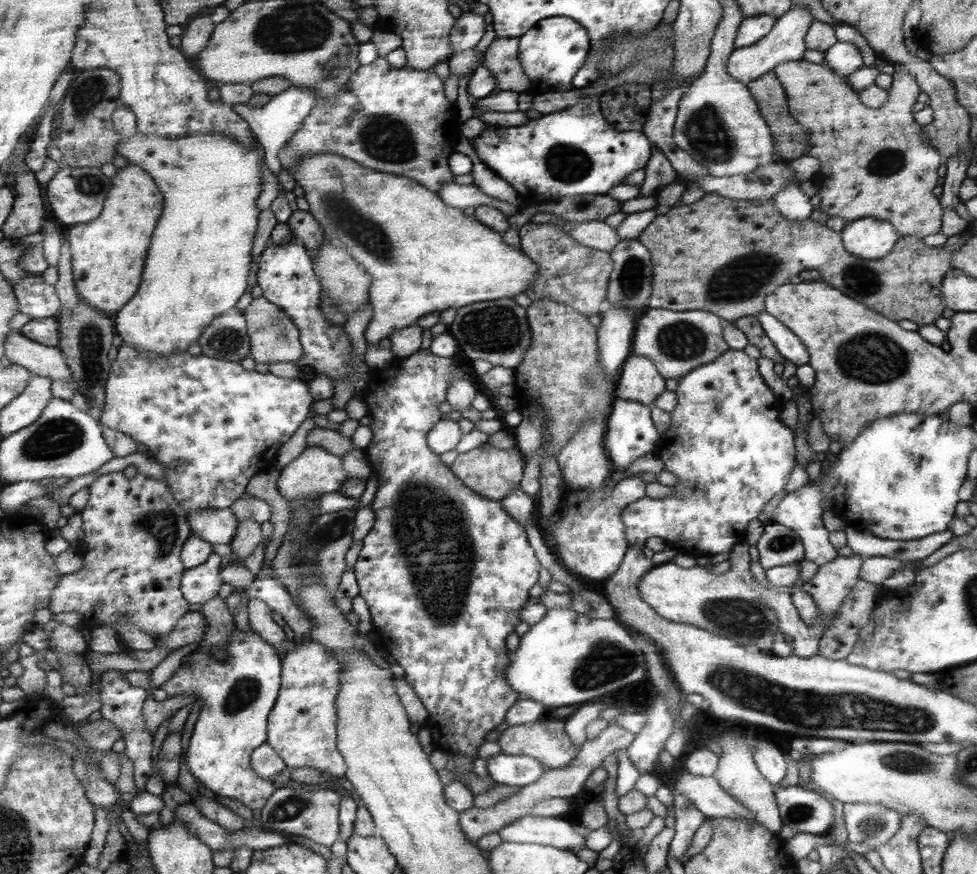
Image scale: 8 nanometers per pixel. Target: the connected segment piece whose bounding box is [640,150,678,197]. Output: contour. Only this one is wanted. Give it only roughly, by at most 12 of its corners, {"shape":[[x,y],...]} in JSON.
{"shape":[[654,150],[640,185],[641,197],[658,194],[678,174]]}

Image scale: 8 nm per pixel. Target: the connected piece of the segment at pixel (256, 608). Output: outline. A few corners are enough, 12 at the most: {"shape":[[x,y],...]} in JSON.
{"shape":[[263,600],[248,601],[248,623],[254,633],[278,648],[286,631],[272,619]]}

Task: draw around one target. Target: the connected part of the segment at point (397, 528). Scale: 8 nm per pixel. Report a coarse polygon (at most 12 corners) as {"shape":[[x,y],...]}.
{"shape":[[455,374],[363,392],[375,519],[353,569],[435,750],[518,700],[504,638],[540,564],[428,446]]}

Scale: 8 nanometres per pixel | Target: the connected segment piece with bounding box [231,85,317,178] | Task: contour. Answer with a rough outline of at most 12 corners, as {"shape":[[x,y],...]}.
{"shape":[[291,85],[264,106],[231,107],[248,121],[265,166],[277,178],[280,151],[316,103]]}

